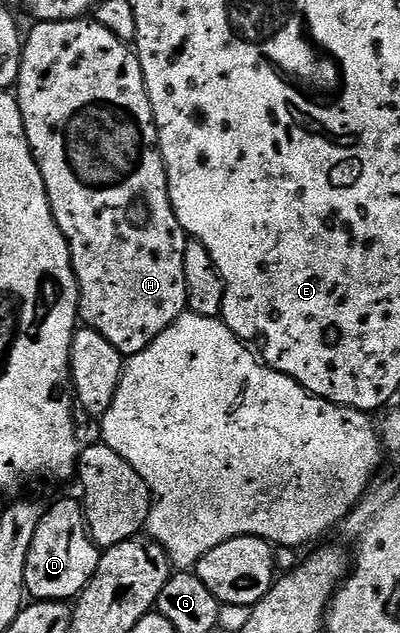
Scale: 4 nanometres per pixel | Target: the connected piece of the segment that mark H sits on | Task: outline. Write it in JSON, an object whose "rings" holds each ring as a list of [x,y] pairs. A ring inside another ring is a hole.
{"rings":[[[83,16],[63,22],[35,21],[33,25],[30,35],[27,33],[22,43],[22,63],[16,83],[16,97],[30,151],[40,168],[40,176],[44,176],[44,188],[48,192],[52,216],[70,249],[70,267],[74,270],[74,279],[77,282],[78,313],[81,321],[89,329],[100,332],[100,336],[104,336],[104,340],[108,340],[108,344],[112,344],[112,348],[116,348],[122,355],[144,352],[144,348],[148,348],[148,344],[152,344],[152,340],[156,340],[156,336],[160,336],[160,332],[169,328],[187,309],[186,281],[182,267],[184,235],[176,220],[172,200],[168,196],[168,176],[166,166],[162,162],[162,153],[158,151],[158,129],[144,84],[144,72],[138,63],[137,53],[127,43],[112,36],[112,32],[104,28],[104,24],[89,17]],[[141,198],[142,206],[146,209],[146,219],[137,226],[130,219],[130,206],[136,205]]]}

